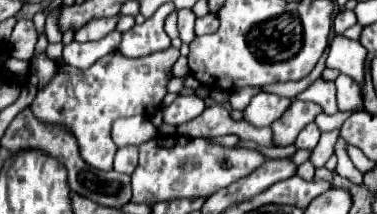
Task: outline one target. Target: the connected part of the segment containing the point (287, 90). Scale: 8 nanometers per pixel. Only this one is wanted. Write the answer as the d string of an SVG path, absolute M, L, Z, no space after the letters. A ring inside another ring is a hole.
M330 44L327 45L325 51L323 52L321 58L317 62L315 68L311 71L311 73L297 81L289 81L289 82L277 82L275 84L262 86L263 92L275 93L281 97L294 98L299 93L304 91L309 85L311 85L317 78L322 75L322 72L326 68L326 59L328 57L330 51Z

